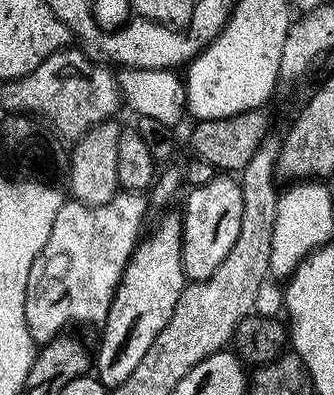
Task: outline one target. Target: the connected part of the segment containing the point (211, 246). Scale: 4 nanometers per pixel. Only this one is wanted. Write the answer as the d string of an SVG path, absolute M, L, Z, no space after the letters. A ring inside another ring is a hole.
M230 175L213 176L207 183L196 187L186 201L184 218L183 263L185 276L194 283L211 279L227 255L238 243L242 233L242 218L245 199L240 181Z

